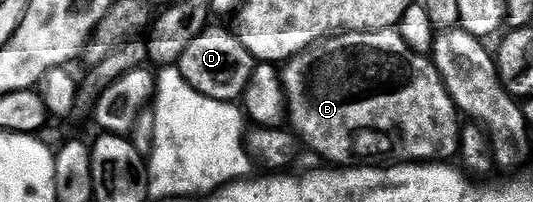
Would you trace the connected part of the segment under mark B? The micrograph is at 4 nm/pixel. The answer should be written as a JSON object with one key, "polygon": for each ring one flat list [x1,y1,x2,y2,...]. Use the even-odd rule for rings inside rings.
{"polygon":[[397,29,372,30,365,34,350,32,330,45,311,66,299,61,287,65,284,70,293,133,320,157,327,158,330,161,327,163,338,168,385,166,393,159,390,158,393,154,398,160,432,162,453,159,450,157,461,151,464,126,458,123,458,105,452,100,433,61,415,52]]}

